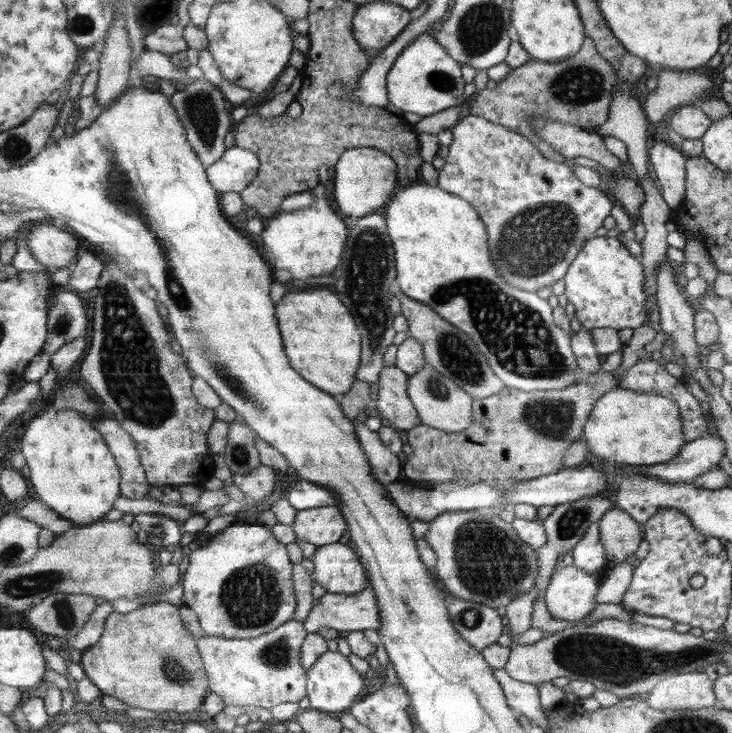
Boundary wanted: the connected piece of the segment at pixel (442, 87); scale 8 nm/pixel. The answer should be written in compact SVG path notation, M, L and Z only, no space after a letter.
M423 32L398 55L387 74L388 100L399 110L399 114L412 112L418 116L432 116L437 112L463 104L465 82L461 66L443 49L429 33Z

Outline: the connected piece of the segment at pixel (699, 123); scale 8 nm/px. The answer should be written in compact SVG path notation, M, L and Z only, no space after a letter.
M698 105L682 106L669 119L670 129L684 139L702 138L712 122Z

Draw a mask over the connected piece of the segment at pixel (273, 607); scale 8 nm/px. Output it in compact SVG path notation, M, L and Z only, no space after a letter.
M237 521L208 537L205 546L189 550L190 563L183 583L183 603L192 610L207 636L228 639L252 639L289 622L296 611L293 564L285 544L259 522Z

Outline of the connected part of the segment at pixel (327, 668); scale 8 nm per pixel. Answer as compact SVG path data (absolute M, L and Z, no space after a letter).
M329 650L324 652L306 673L306 689L310 708L335 716L348 712L355 703L356 696L362 692L362 686L364 686L362 676L351 666L347 656L342 656L339 652Z

